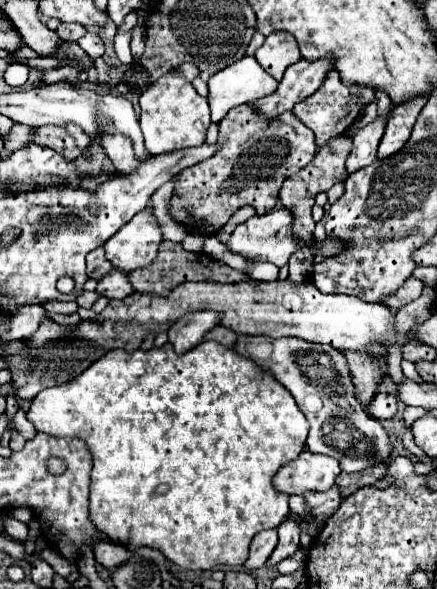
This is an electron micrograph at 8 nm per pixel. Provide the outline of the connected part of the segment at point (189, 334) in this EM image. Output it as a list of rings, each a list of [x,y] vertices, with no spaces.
[[[214,311],[188,313],[168,329],[168,343],[172,343],[176,353],[186,353],[194,349],[204,339],[204,335],[216,325],[218,325],[218,313]]]

